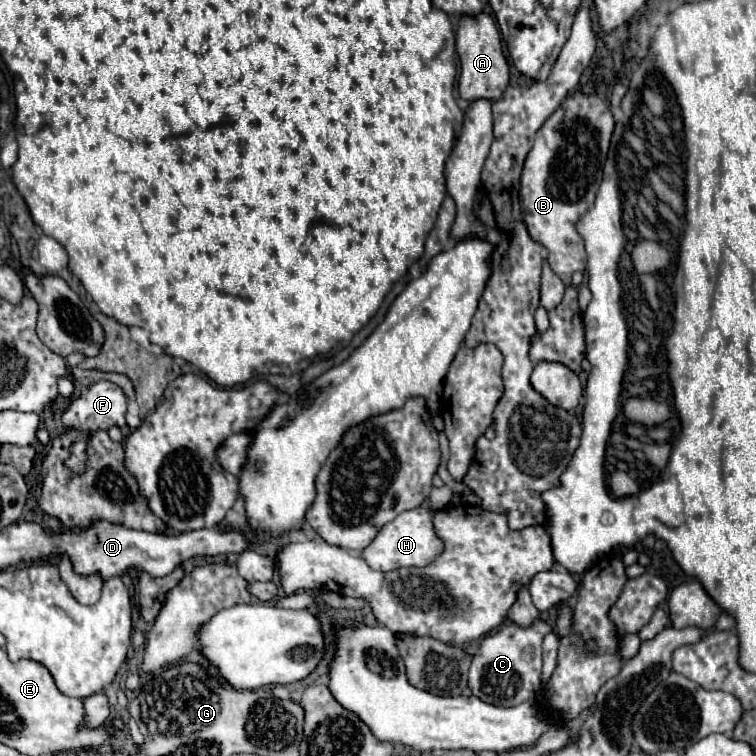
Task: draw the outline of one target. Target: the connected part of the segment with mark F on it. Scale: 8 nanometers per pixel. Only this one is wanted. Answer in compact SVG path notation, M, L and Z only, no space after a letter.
M99 380L87 386L73 402L67 400L67 408L61 416L65 430L71 430L71 412L77 424L89 432L109 430L111 426L119 426L121 430L127 428L127 396L109 380Z

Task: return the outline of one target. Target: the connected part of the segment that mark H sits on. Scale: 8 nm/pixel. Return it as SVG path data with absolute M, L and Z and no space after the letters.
M425 506L401 512L393 522L385 524L375 540L363 550L365 562L373 570L389 572L401 566L425 566L431 564L437 556L441 556L441 538L433 528L433 512Z

